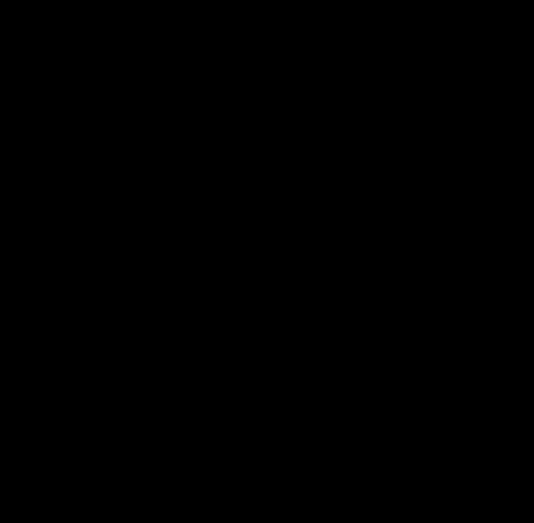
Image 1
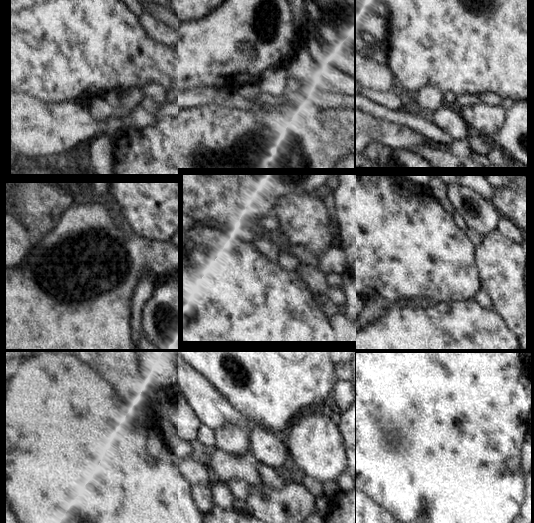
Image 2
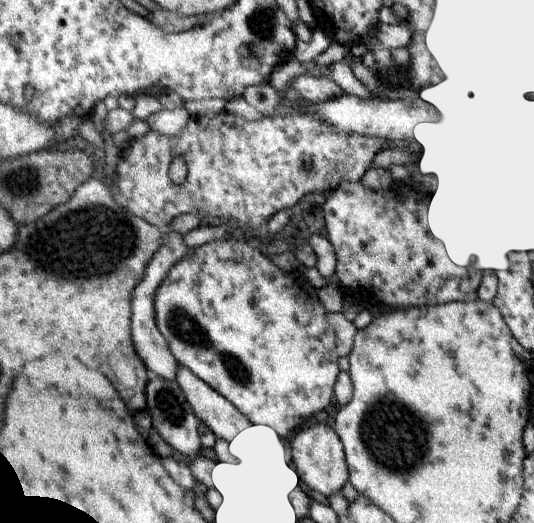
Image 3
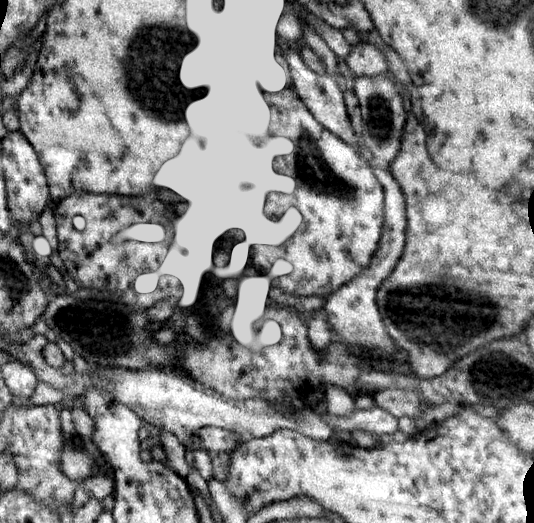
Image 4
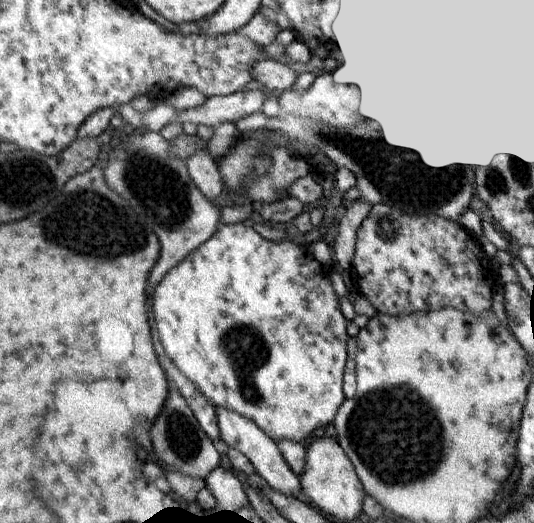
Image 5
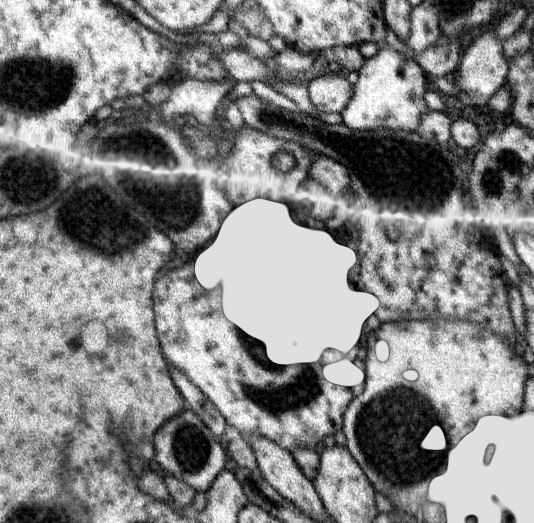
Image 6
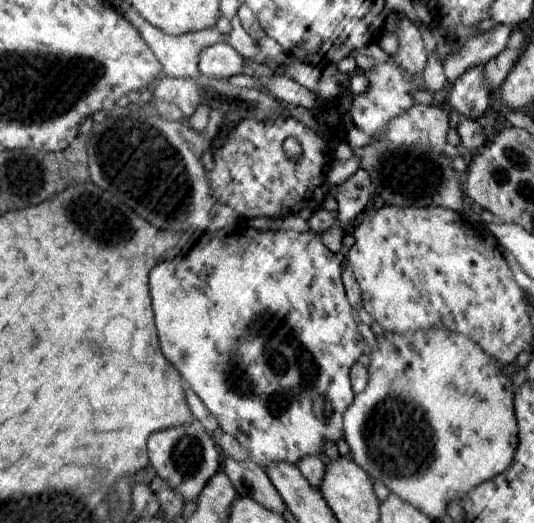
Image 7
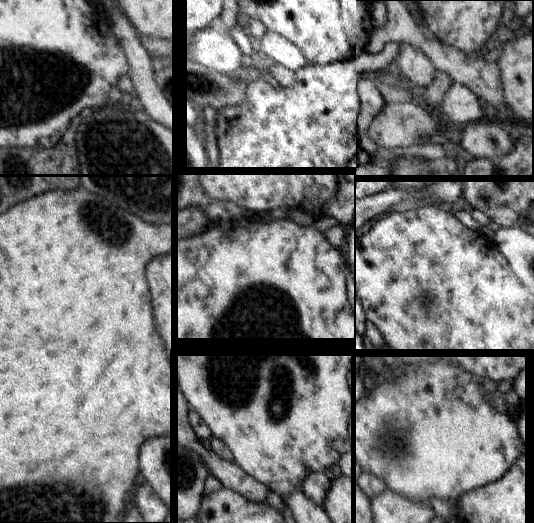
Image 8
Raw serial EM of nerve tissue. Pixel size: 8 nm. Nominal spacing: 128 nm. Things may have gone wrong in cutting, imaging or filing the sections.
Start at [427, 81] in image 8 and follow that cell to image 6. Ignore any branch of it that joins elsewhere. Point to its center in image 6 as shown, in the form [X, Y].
[397, 10]

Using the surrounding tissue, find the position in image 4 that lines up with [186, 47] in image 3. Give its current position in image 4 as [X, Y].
[316, 485]

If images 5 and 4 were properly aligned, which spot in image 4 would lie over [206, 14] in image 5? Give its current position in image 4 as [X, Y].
[291, 515]

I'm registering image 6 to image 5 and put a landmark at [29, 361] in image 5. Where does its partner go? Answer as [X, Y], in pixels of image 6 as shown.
[33, 362]

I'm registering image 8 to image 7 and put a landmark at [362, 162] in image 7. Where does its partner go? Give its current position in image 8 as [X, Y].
[360, 162]

